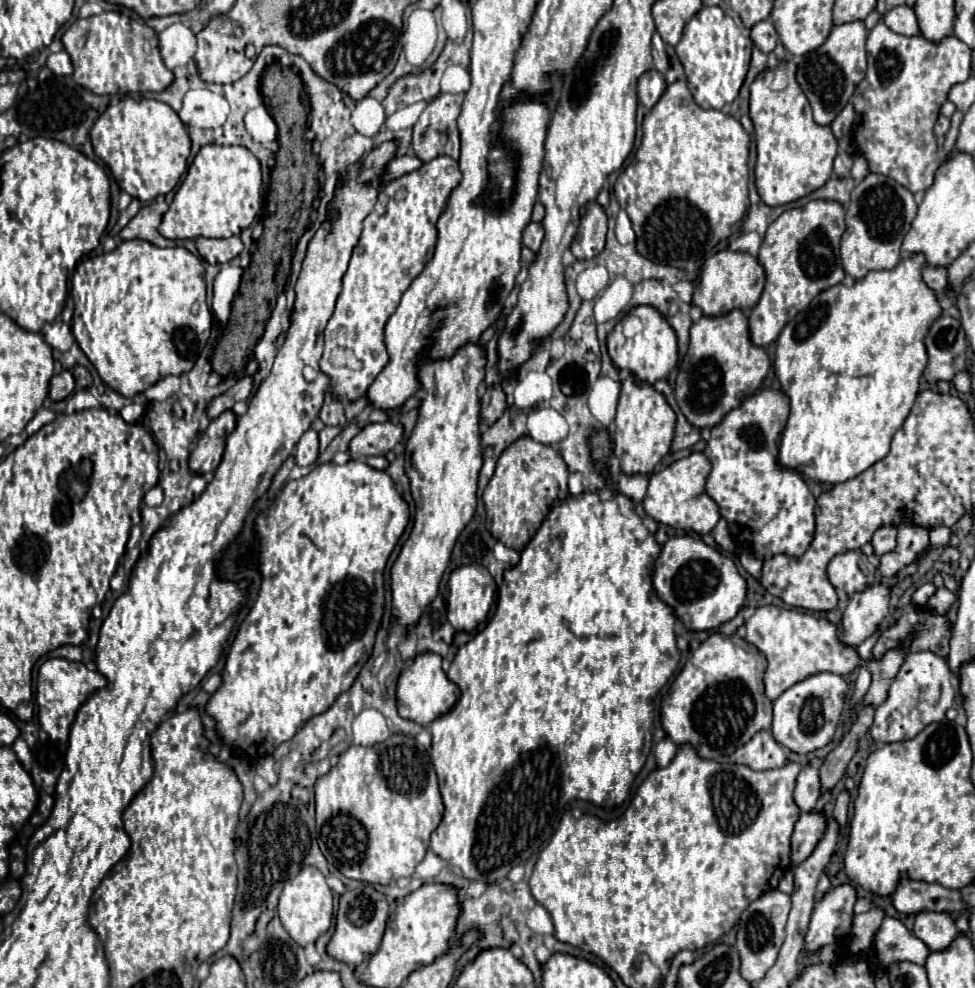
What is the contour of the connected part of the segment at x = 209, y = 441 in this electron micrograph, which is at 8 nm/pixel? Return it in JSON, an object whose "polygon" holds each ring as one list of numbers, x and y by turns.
{"polygon":[[231,409,209,423,207,431,197,439,189,457,189,469,193,473,203,475,219,467,221,457,225,453,225,439,235,429,235,425,237,415]]}

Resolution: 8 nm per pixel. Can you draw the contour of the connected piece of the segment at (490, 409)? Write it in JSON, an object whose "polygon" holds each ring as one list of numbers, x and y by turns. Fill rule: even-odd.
{"polygon":[[489,385,485,387,485,393,481,397,481,417,487,423,495,423,507,409,507,397,501,385]]}

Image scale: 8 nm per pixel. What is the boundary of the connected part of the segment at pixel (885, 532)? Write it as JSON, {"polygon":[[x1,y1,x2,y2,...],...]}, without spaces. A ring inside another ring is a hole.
{"polygon":[[891,525,891,527,881,527,875,531,873,539,871,539,871,545,875,549,875,555,881,557,889,551,895,549,895,541,897,541,897,527]]}

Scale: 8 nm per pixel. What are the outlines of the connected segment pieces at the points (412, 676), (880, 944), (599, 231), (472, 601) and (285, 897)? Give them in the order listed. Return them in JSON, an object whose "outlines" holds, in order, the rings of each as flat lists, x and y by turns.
{"outlines":[[[421,653,413,659,413,663,399,675,397,681,397,707,403,719,411,719,419,725,429,725,439,715,447,713,459,697,457,685,453,685,445,671,441,669,441,657,437,653]],[[885,917,877,935,875,935,875,951,883,965,891,965,891,961,911,961,917,965,925,965,929,957,929,949,919,941,907,927,893,917]],[[591,201,587,205,585,215,581,217,579,231,571,243,571,253,579,261,595,259,605,247,605,235,607,235,607,213,597,201]],[[465,565,451,573,446,605,455,631,473,631,489,613,497,585,483,565]],[[305,865,295,879,287,881,279,897,279,919,291,939,303,947,315,943,323,933,327,933,333,919,333,893,327,887,325,875,317,867]]]}

